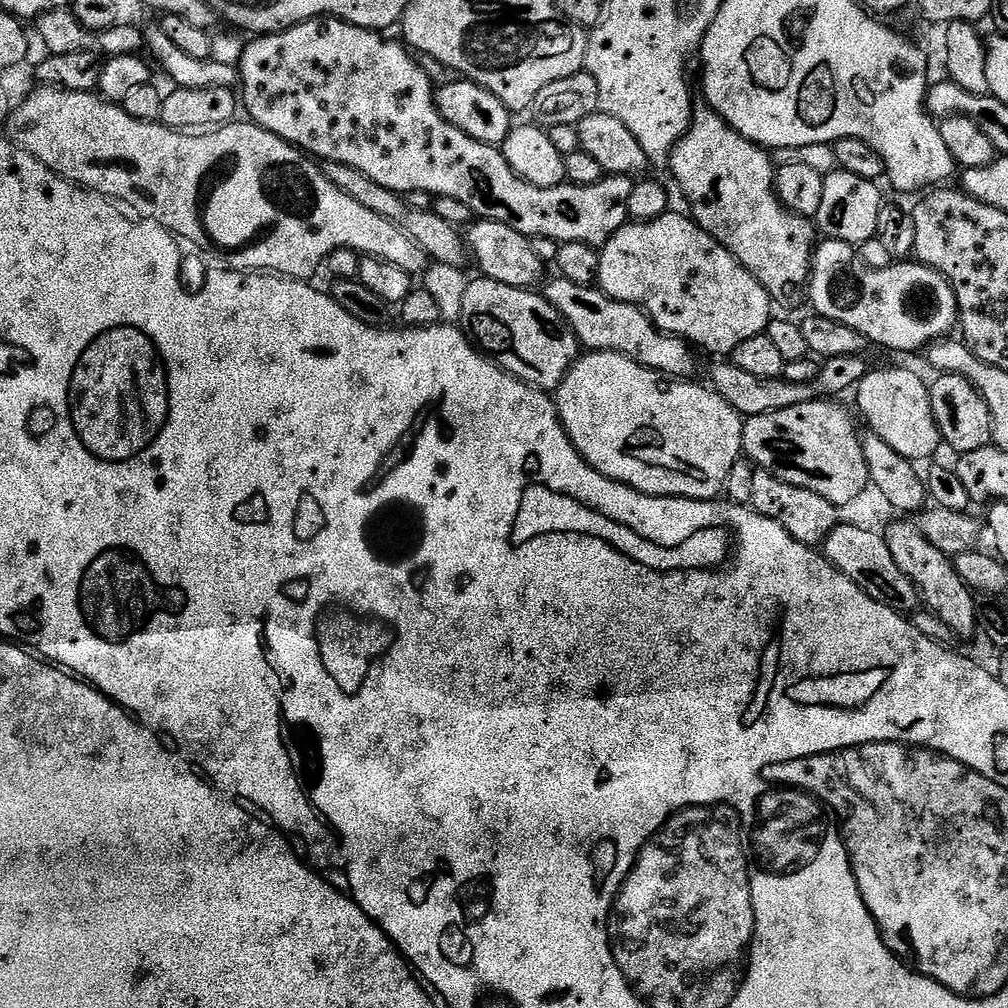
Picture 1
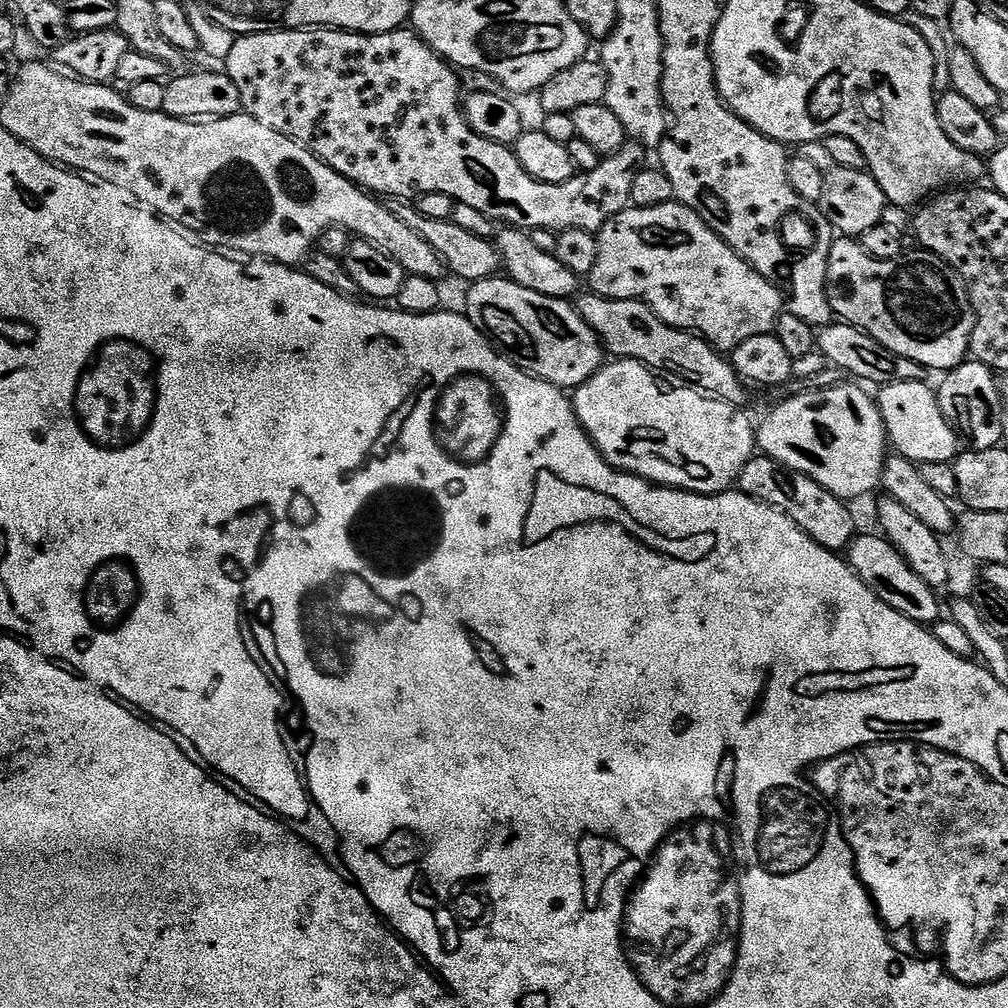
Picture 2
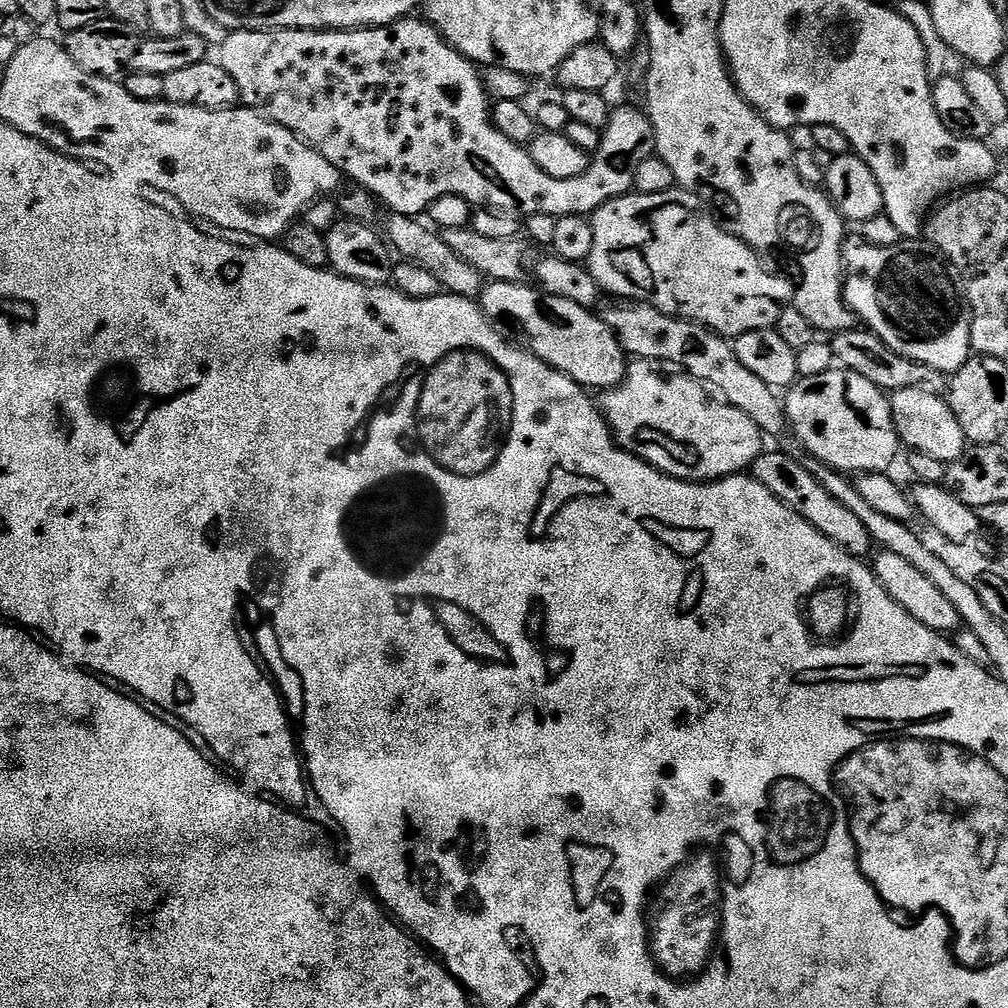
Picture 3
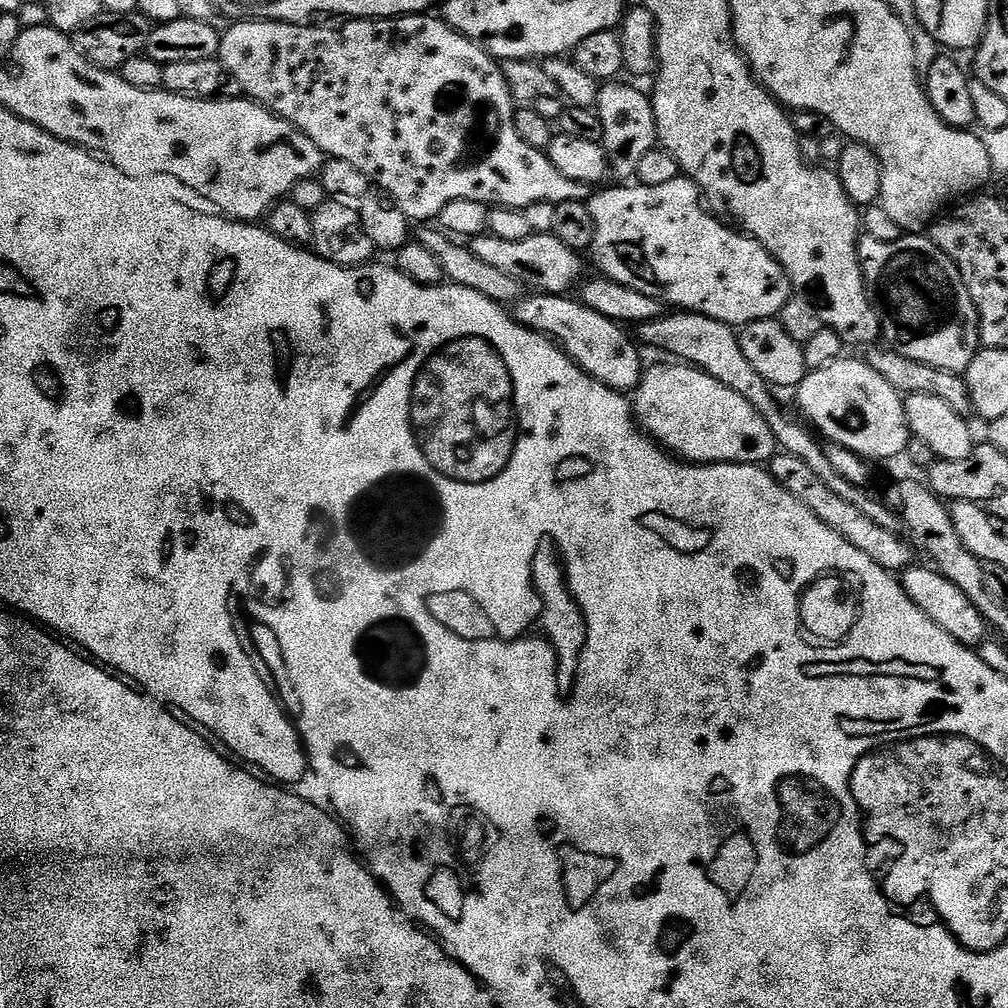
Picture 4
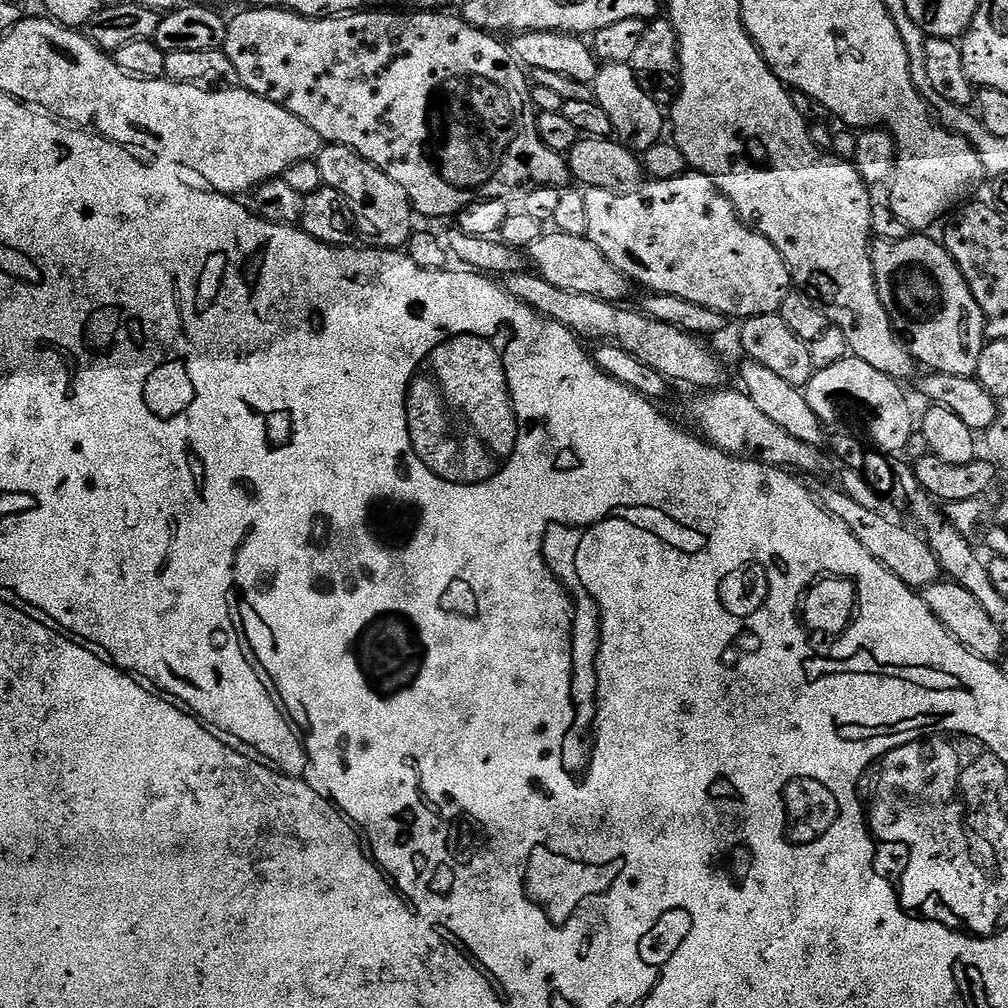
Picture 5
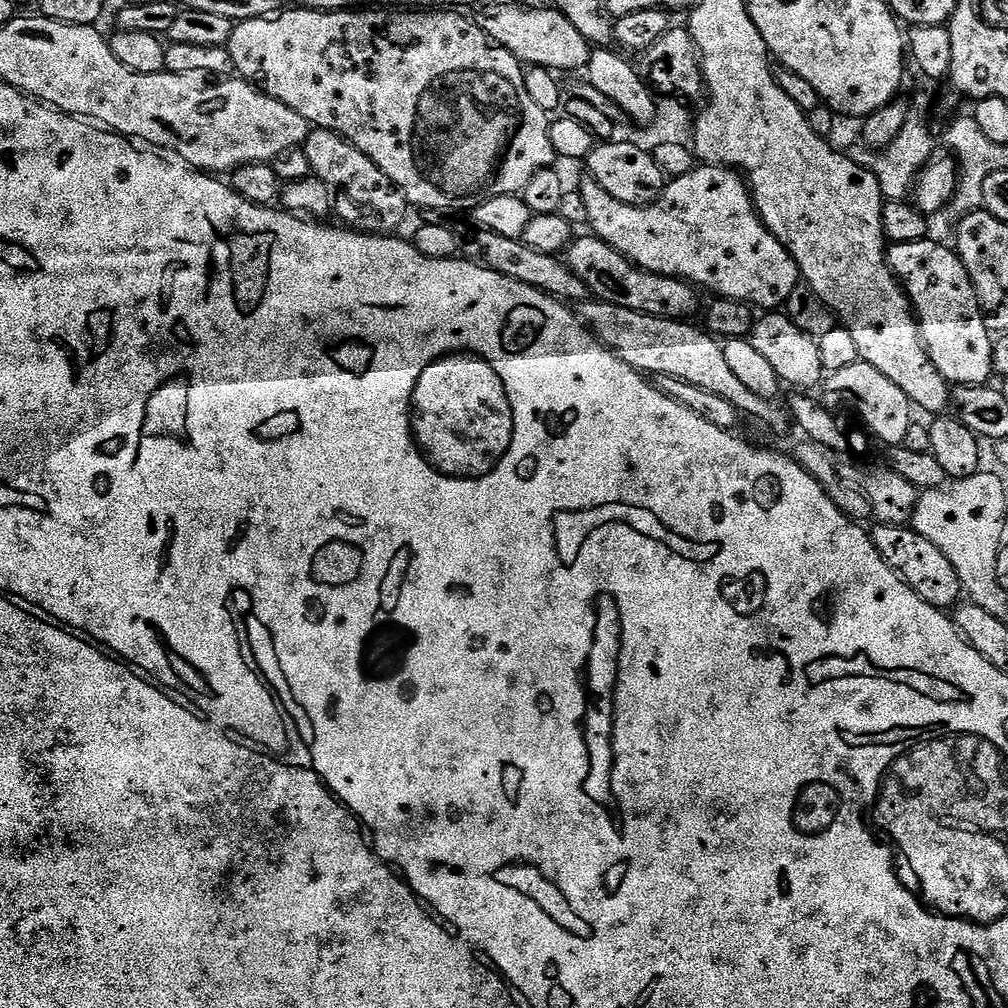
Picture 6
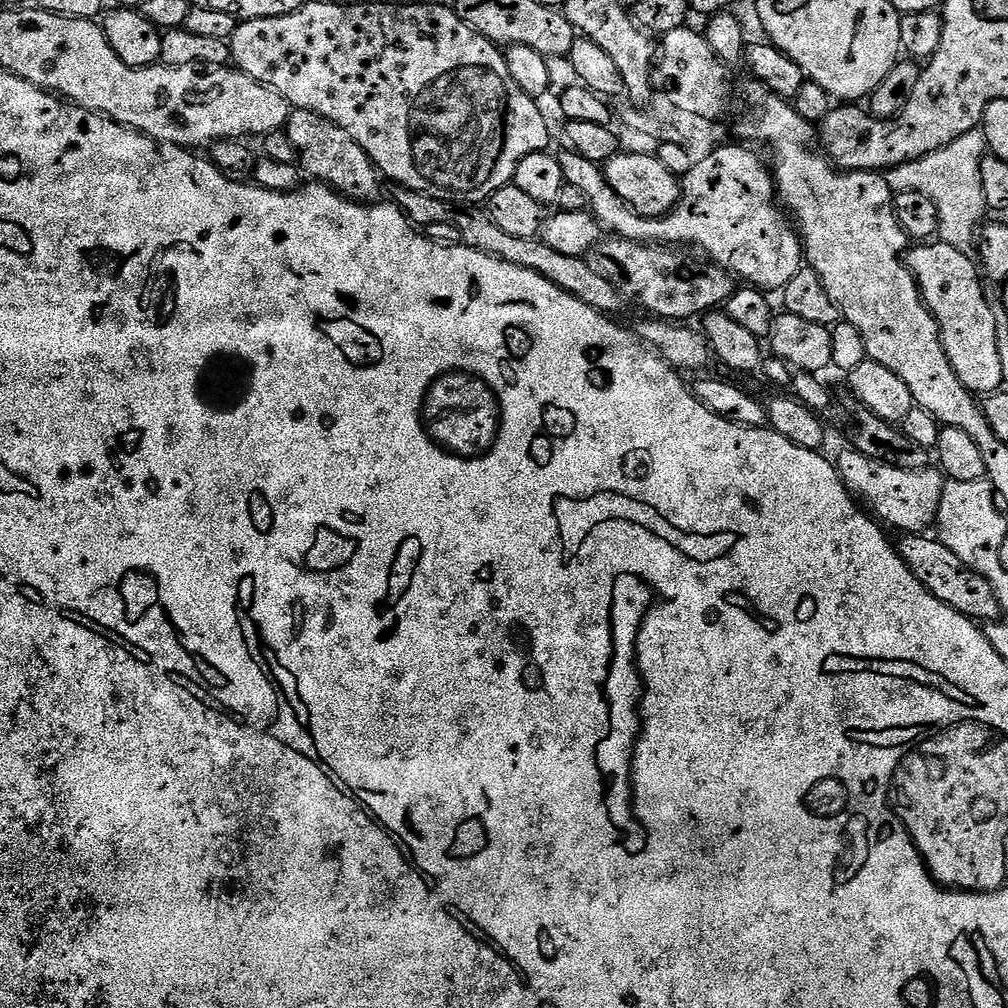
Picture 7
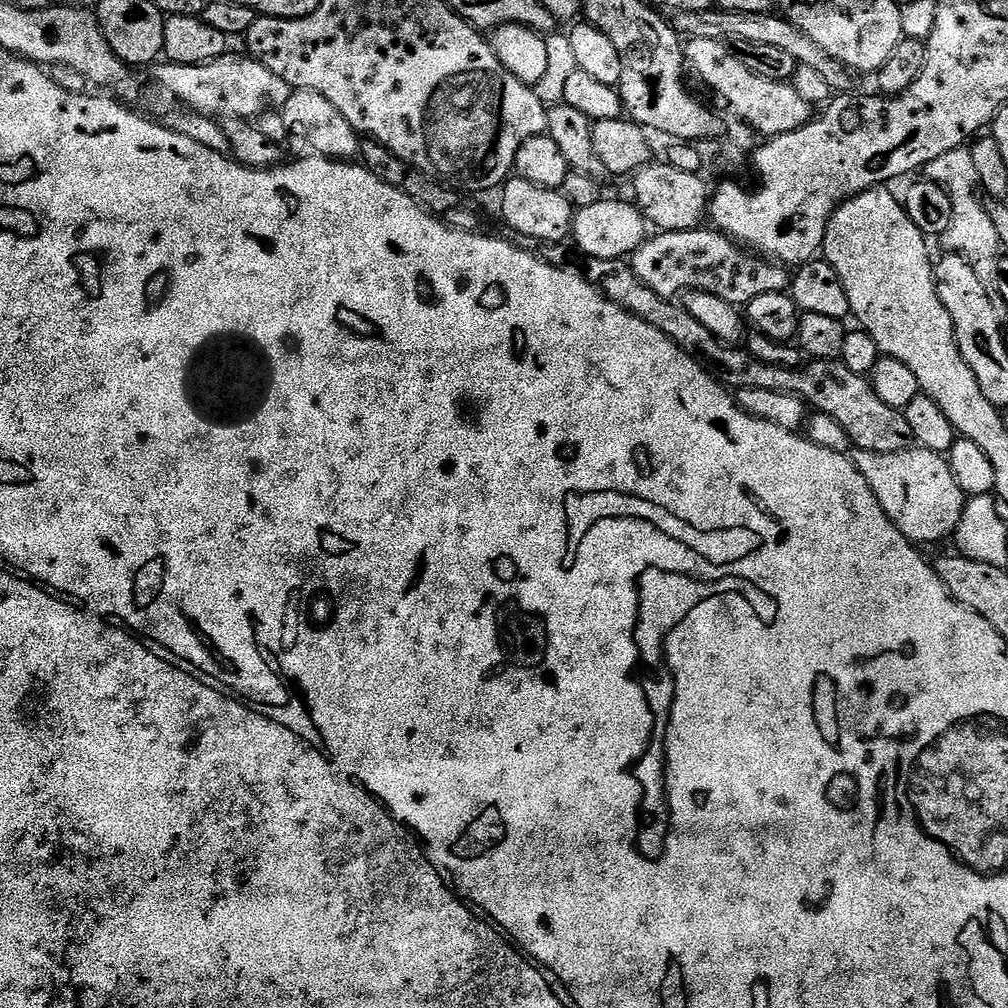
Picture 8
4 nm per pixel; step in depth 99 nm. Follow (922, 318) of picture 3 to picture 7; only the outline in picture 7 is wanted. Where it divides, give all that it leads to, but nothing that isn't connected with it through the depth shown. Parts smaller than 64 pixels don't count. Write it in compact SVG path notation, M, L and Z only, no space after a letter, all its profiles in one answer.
M920 242L907 249L906 263L916 277L916 287L920 290L928 313L940 327L944 353L962 386L966 386L973 394L997 391L1003 382L1002 363L998 342L995 341L990 300L988 296L984 297L977 261L969 253L960 252L954 246L941 242Z

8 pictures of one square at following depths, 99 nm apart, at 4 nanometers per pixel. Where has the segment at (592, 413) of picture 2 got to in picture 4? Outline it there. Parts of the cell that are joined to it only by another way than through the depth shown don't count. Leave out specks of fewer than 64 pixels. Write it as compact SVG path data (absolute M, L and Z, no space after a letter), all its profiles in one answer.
M683 362L656 364L645 371L634 393L636 423L665 452L690 464L767 465L778 445L766 418L722 382Z

